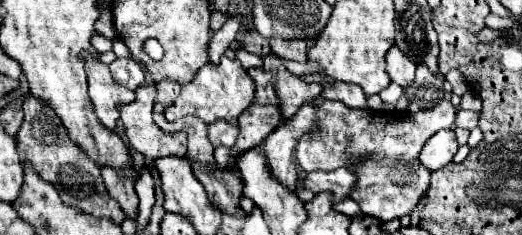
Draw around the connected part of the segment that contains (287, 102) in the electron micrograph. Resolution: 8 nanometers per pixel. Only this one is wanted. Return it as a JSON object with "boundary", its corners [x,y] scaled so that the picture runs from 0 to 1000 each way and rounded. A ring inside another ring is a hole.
{"boundary":[[[515,226],[504,260],[504,285],[527,319],[527,396],[534,413],[542,506],[550,506],[550,489],[565,489],[565,472],[588,421],[603,421],[619,387],[615,362],[588,353],[577,319],[565,319],[554,294],[546,294],[542,251],[534,251],[531,234]]]}

